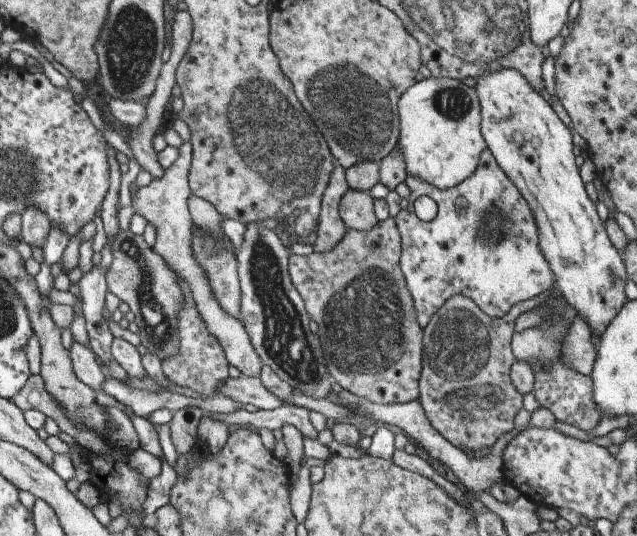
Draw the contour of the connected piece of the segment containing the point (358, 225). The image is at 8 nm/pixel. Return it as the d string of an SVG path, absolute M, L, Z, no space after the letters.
M352 190L343 194L339 215L346 229L367 231L380 221L376 216L376 203L368 192Z

